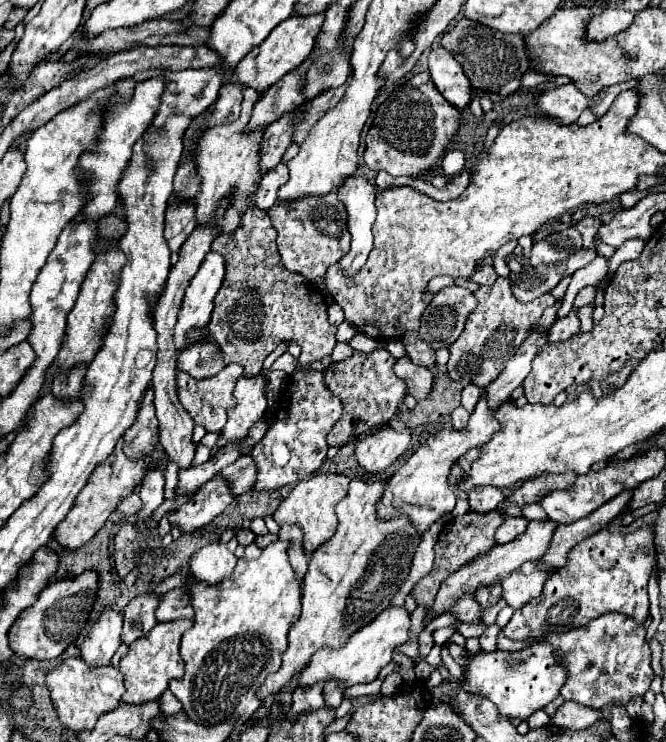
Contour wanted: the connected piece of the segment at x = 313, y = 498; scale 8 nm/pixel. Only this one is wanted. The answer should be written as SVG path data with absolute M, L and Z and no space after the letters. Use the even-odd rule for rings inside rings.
M316 473L312 475L308 481L300 481L290 495L280 503L278 511L274 513L274 519L278 525L284 523L298 523L304 529L304 551L314 551L318 545L322 545L326 539L330 539L330 535L334 535L336 531L336 515L334 515L334 507L338 501L342 501L346 497L350 485L350 477L342 475L342 473Z

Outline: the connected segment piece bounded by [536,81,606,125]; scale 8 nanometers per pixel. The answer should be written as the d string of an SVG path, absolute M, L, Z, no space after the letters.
M570 81L562 87L556 87L556 89L550 89L550 91L544 91L538 101L536 101L536 113L540 115L548 115L548 117L556 117L560 119L560 123L576 123L578 115L590 107L596 99L604 99L604 93L606 89L598 91L596 97L588 97L588 95L582 95L582 91Z

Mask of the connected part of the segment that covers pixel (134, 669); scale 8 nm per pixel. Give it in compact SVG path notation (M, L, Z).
M180 619L180 621L170 621L170 623L158 623L148 635L136 639L128 653L120 659L120 671L124 675L124 685L126 693L122 695L124 703L146 703L152 699L158 699L166 689L170 679L182 679L184 675L184 661L180 659L180 639L182 633L188 631L194 623L190 619Z

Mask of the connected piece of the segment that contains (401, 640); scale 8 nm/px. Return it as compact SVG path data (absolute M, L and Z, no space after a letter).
M388 607L382 611L372 623L356 631L348 643L342 649L322 649L312 655L310 665L300 673L300 683L302 685L312 685L320 679L326 677L340 677L346 685L356 685L356 683L372 683L380 669L392 661L392 653L408 641L408 631L410 631L410 613L406 607Z

